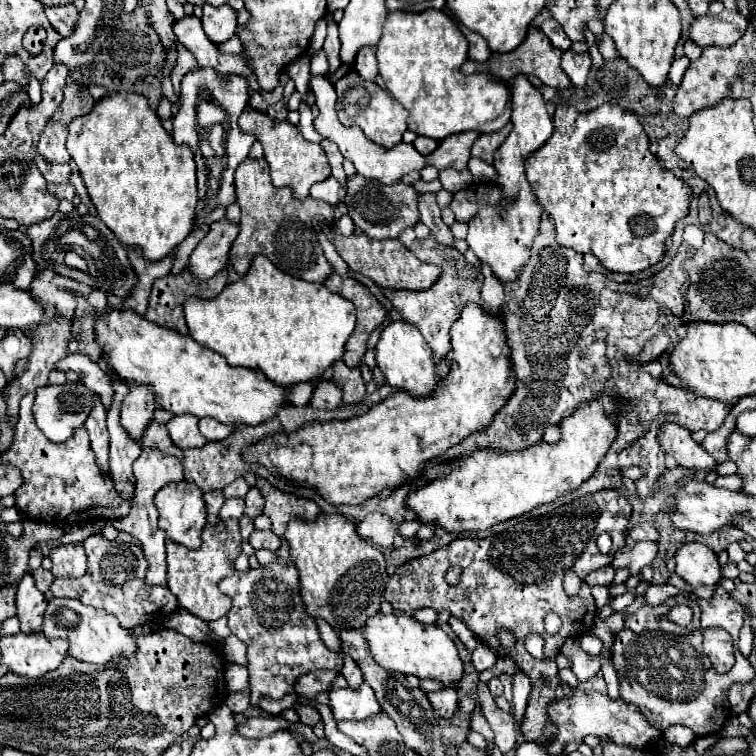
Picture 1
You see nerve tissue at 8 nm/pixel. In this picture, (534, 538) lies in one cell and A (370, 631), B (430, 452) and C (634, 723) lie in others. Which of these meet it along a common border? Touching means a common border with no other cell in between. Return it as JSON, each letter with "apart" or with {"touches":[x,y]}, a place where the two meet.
{"A":{"touches":[403,612]},"B":"apart","C":{"touches":[545,716]}}

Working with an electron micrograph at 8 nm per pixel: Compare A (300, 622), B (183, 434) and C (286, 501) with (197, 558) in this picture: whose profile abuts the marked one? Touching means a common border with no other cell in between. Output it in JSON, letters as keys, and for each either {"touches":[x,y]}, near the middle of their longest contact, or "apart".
{"A":{"touches":[225,593]},"B":"apart","C":"apart"}

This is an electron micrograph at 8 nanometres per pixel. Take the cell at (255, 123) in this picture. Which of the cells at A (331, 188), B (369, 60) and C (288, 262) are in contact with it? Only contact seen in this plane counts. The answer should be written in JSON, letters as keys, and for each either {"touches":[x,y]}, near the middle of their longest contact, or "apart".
{"A":{"touches":[317,182]},"B":"apart","C":{"touches":[282,186]}}

